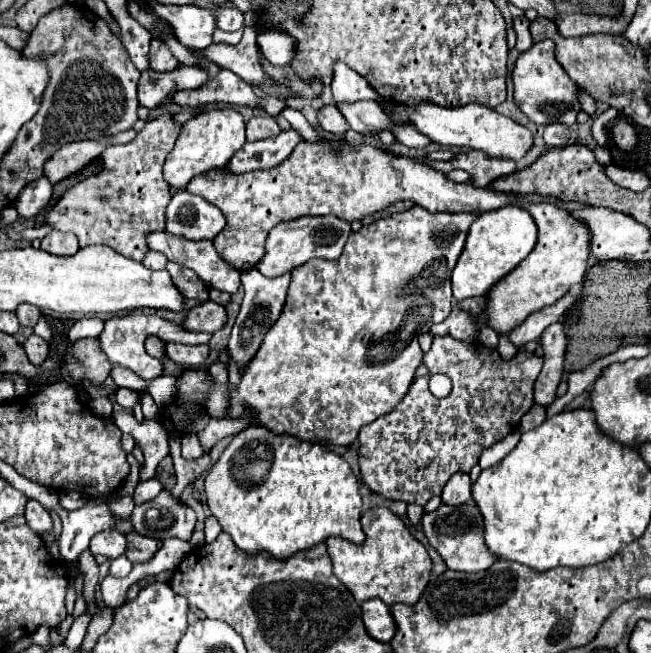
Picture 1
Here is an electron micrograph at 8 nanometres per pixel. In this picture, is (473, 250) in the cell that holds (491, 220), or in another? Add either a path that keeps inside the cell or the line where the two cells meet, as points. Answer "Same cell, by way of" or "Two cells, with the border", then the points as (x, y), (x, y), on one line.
Same cell, by way of (477, 251)

